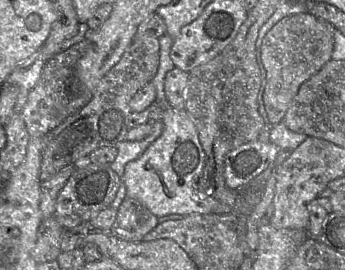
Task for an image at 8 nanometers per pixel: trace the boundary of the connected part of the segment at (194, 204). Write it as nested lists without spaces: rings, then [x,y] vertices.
[[[166,107],[162,110],[161,120],[164,125],[161,135],[139,158],[125,165],[121,183],[126,187],[126,196],[139,201],[158,218],[170,214],[186,216],[194,213],[228,214],[233,212],[234,206],[223,205],[212,195],[212,179],[208,178],[207,160],[197,129],[186,111]]]

